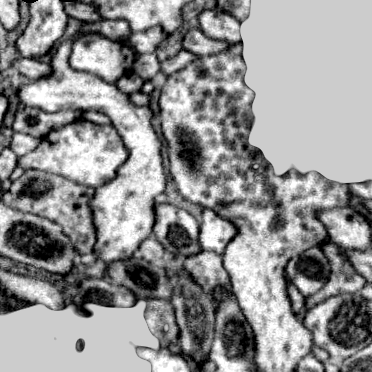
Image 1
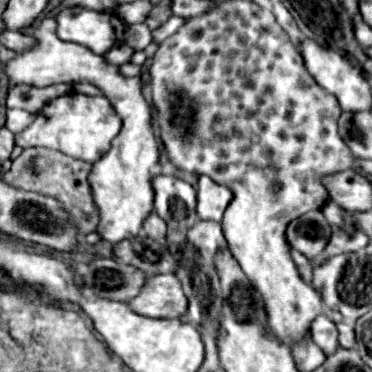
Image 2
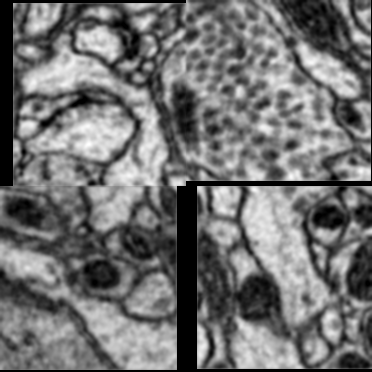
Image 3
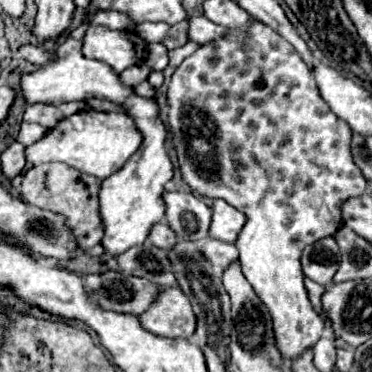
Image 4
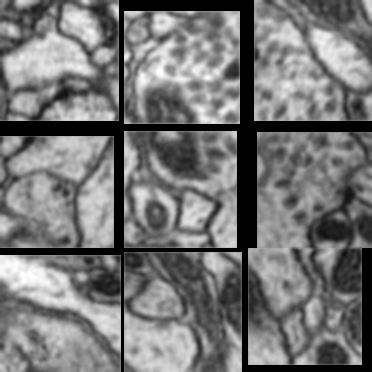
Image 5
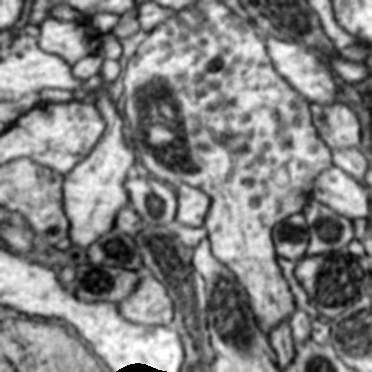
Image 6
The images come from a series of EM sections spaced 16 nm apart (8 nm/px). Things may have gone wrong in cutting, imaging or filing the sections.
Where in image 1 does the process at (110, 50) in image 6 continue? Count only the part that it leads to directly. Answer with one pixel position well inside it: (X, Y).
(148, 65)

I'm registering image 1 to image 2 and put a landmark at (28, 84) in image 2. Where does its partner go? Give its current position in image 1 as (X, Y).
(36, 109)

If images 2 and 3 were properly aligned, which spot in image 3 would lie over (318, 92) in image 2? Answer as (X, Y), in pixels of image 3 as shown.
(313, 85)

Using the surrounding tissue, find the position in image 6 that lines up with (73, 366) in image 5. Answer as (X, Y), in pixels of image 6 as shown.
(59, 371)

